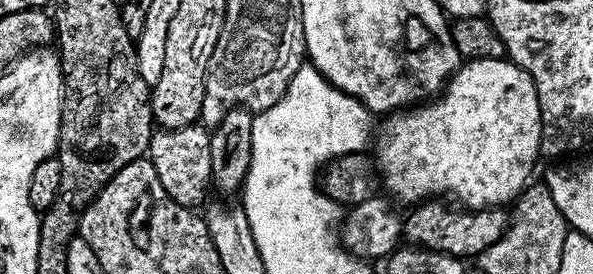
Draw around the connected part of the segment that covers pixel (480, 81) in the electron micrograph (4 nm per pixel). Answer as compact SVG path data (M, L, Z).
M507 58L502 60L467 60L466 63L457 69L455 75L448 80L447 87L443 89L438 98L432 99L430 102L424 102L418 106L392 112L384 120L387 121L380 128L378 125L377 135L373 140L373 149L375 148L373 159L377 165L379 179L382 187L385 189L386 195L400 205L407 204L406 206L414 206L432 198L446 197L446 192L455 192L456 198L460 200L456 201L464 209L503 208L510 205L518 197L519 193L527 187L529 181L532 179L531 171L535 168L535 160L538 161L540 159L539 139L541 138L543 123L541 122L541 110L537 102L535 83L531 75L524 68L519 68Z

